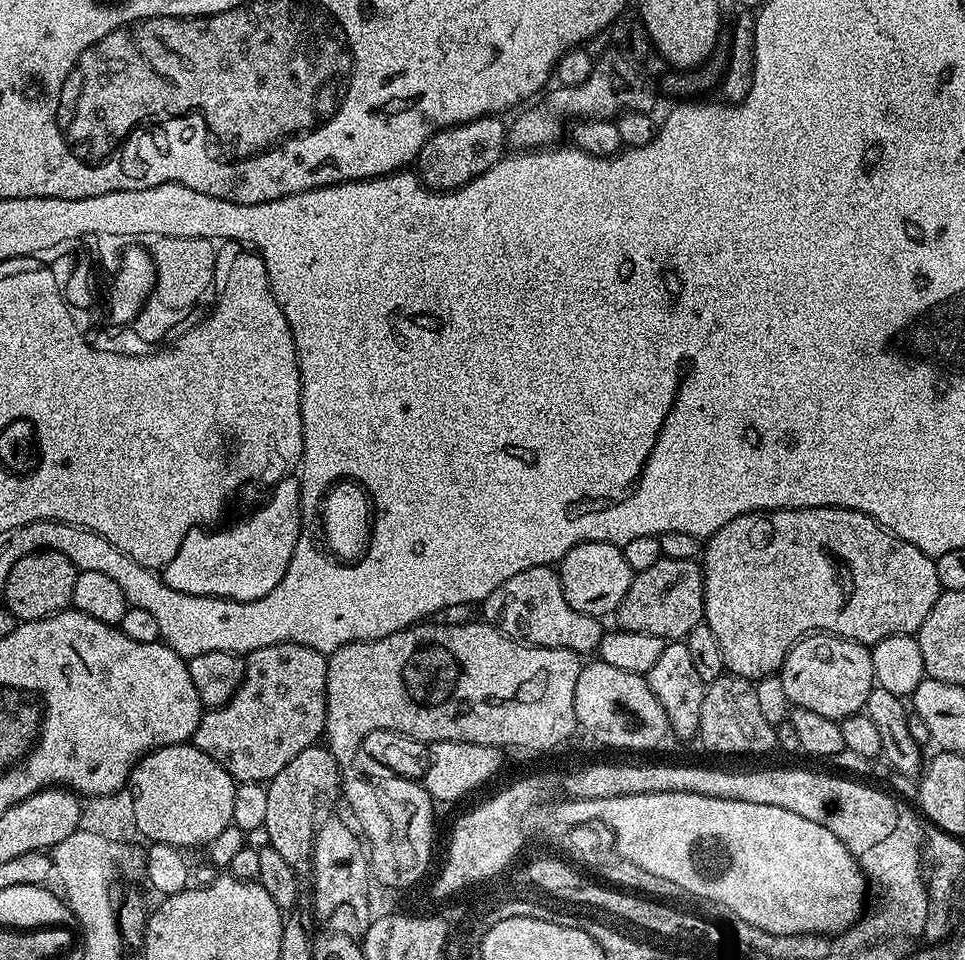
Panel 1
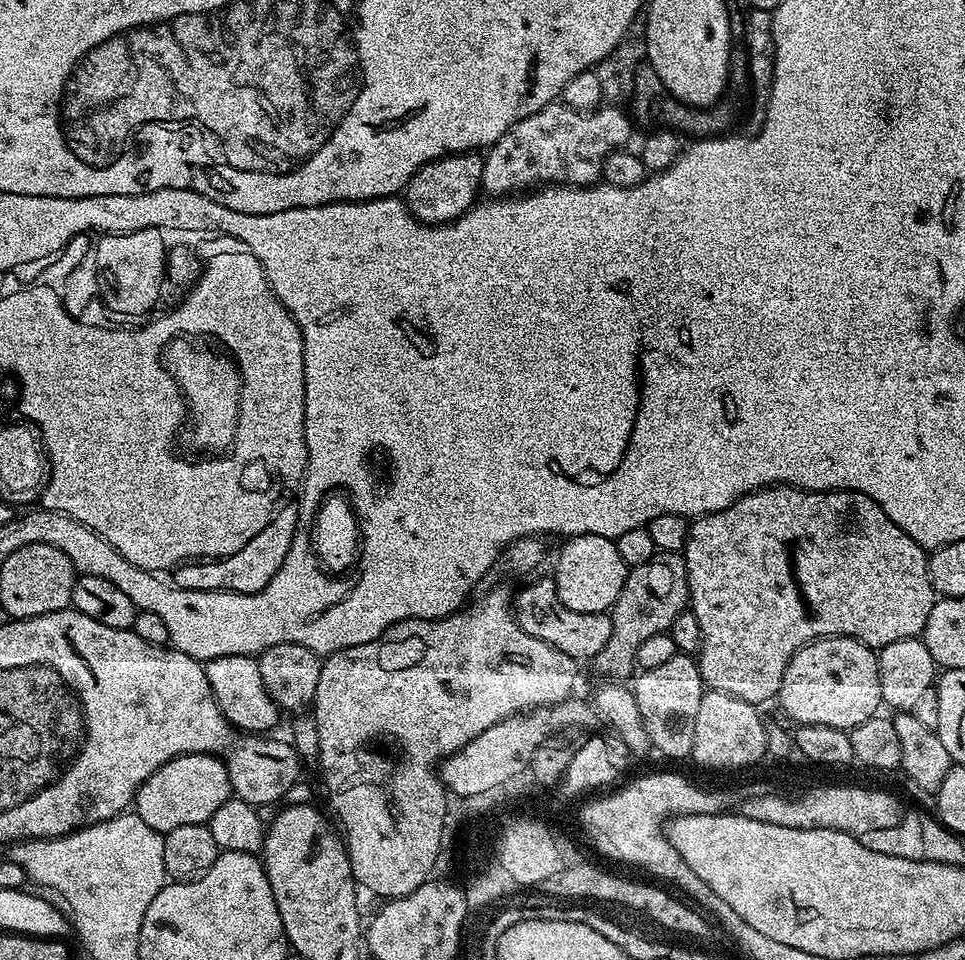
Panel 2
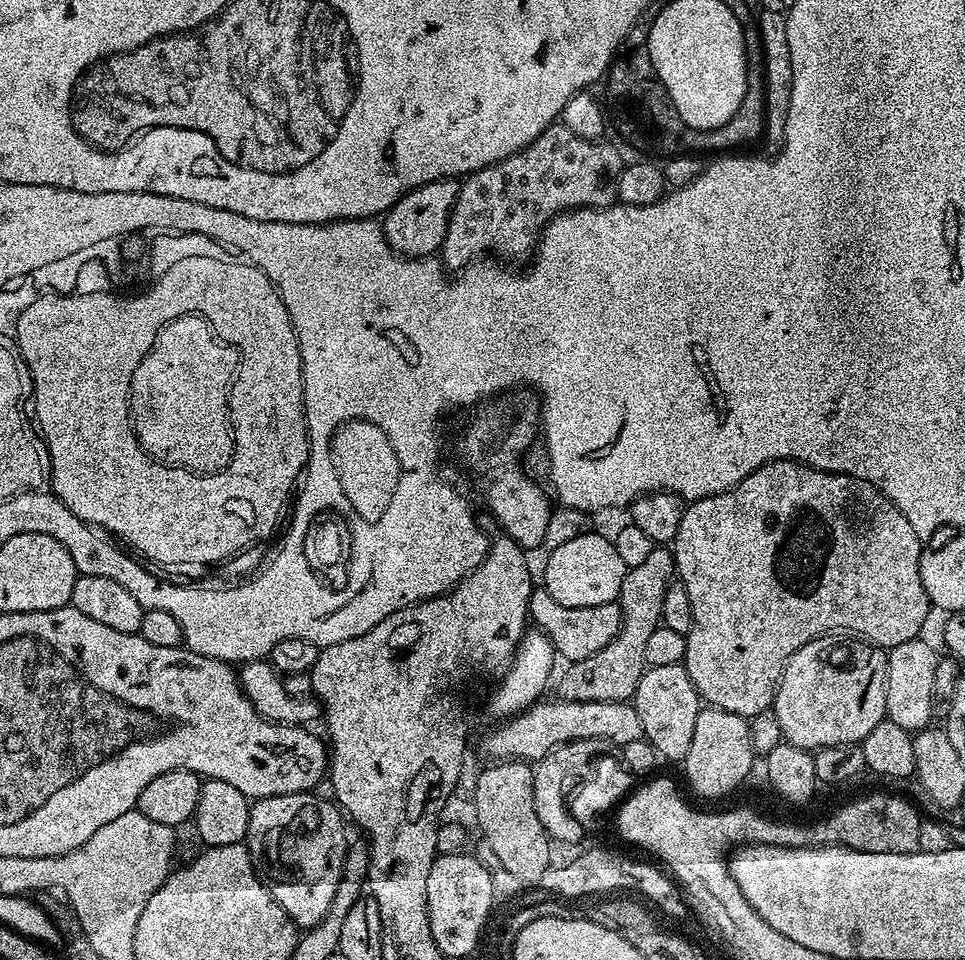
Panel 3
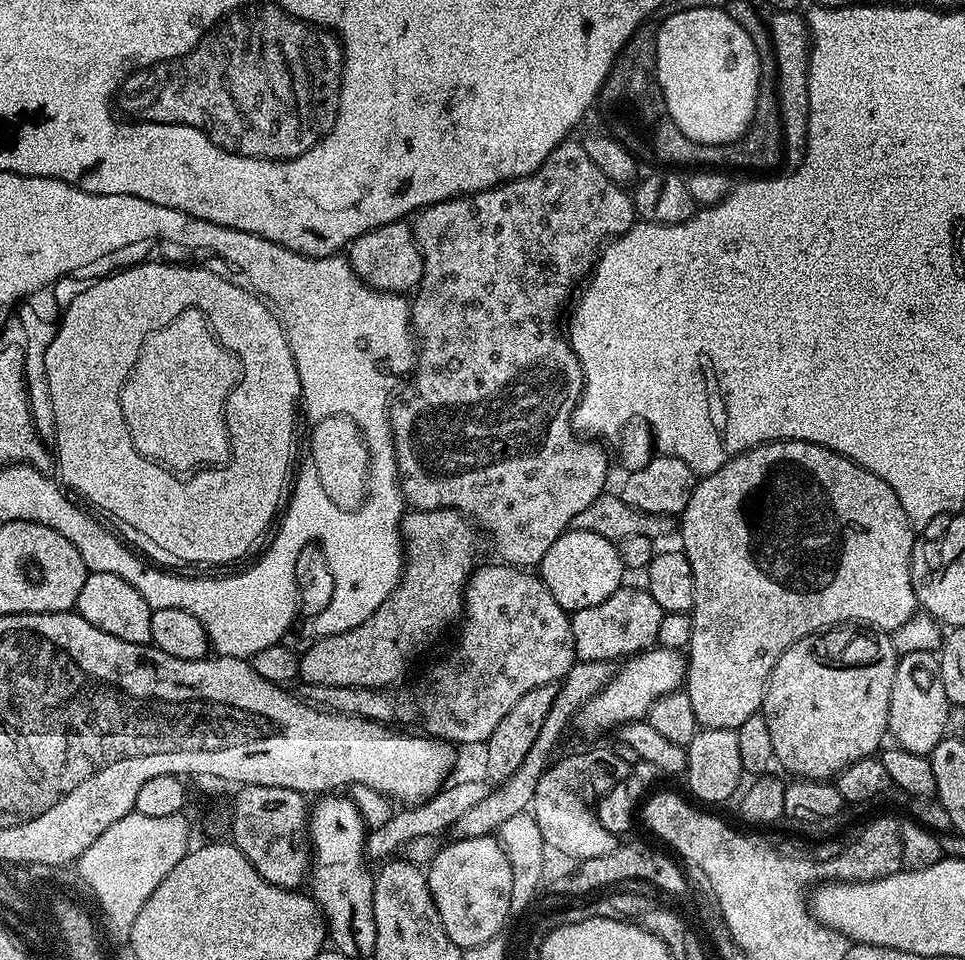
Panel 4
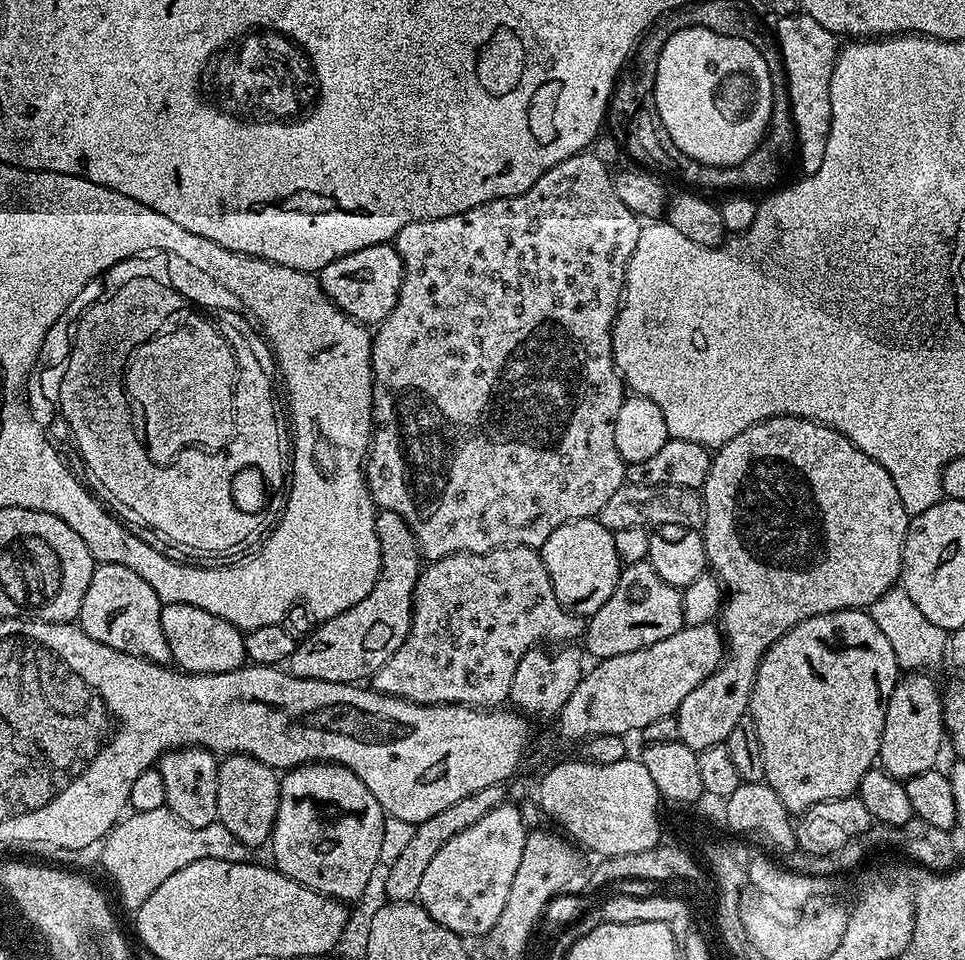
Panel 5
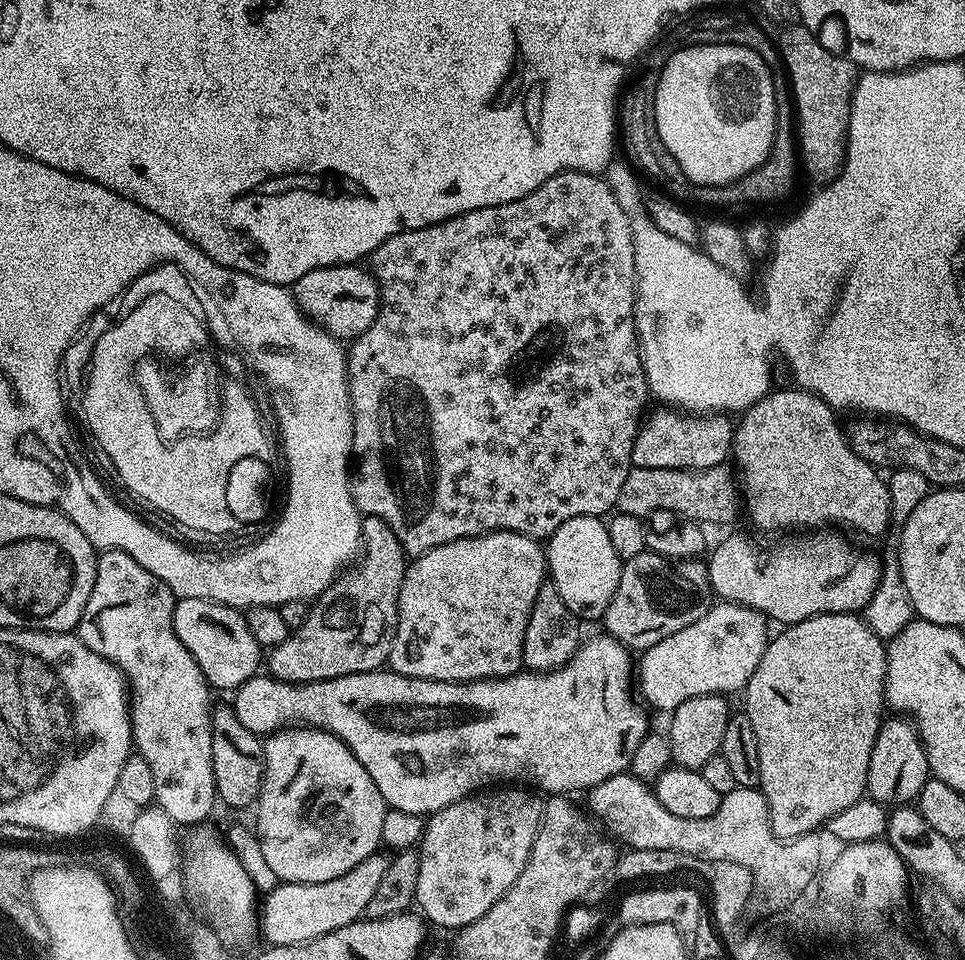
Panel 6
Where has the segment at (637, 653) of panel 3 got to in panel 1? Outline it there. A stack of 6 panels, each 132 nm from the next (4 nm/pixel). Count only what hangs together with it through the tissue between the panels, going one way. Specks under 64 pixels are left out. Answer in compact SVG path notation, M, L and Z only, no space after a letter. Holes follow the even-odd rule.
M662 558L654 562L654 566L635 573L630 582L630 590L626 590L626 598L617 606L614 613L619 631L637 632L638 634L654 634L666 642L683 641L694 630L694 626L704 623L704 569L696 560L682 558Z

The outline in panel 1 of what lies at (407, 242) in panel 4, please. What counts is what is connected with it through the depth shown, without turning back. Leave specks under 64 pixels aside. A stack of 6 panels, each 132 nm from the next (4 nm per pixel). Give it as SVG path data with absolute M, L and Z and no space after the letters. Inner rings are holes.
M499 115L483 116L431 136L414 161L424 187L434 192L452 192L498 163L506 155L506 124L500 120Z

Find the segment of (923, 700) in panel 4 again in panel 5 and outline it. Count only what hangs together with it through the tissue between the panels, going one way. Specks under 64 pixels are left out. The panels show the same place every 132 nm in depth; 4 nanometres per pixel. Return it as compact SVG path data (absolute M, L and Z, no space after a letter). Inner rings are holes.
M909 671L901 675L890 694L888 707L884 710L878 764L901 782L936 768L938 764L936 759L940 756L940 743L943 740L945 743L946 740L941 689L939 687L936 689L932 685L931 678L924 675L928 674Z

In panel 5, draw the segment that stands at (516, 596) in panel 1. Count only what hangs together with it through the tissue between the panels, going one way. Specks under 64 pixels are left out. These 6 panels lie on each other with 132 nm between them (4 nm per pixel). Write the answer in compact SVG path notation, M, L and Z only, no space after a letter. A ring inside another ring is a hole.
M643 560L621 567L614 594L606 598L602 610L587 617L583 647L589 657L596 656L597 661L606 660L611 656L630 654L653 646L678 633L684 626L684 598L681 589L670 586L670 582L662 582L652 565Z

